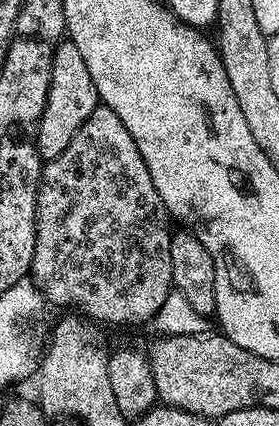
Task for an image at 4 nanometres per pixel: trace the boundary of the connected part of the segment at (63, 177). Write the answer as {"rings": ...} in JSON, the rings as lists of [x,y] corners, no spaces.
{"rings":[[[98,104],[92,115],[84,119],[72,143],[43,166],[37,195],[36,247],[30,272],[35,284],[43,287],[49,302],[74,305],[95,322],[128,325],[149,322],[173,290],[171,232],[169,213],[132,135],[128,135],[128,127],[120,123],[116,111]]]}

